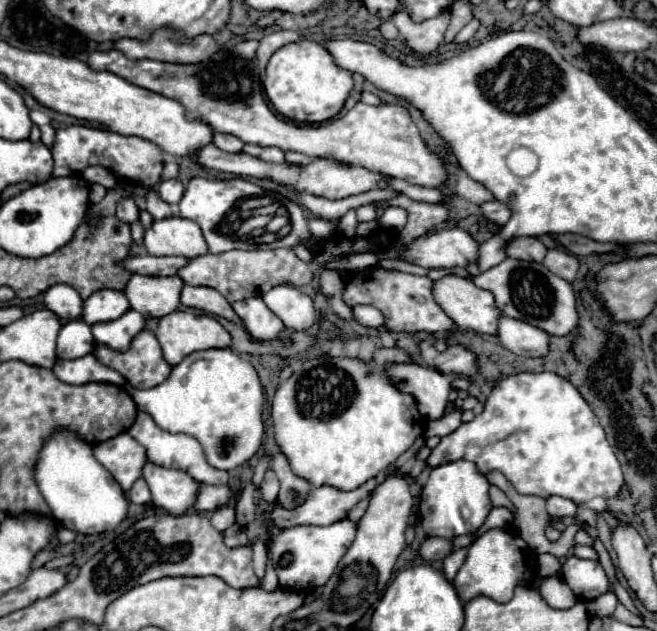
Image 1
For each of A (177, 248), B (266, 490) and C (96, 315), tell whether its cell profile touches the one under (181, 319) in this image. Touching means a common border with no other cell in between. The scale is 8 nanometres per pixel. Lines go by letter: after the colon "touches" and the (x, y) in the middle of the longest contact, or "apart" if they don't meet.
A: apart
B: apart
C: apart

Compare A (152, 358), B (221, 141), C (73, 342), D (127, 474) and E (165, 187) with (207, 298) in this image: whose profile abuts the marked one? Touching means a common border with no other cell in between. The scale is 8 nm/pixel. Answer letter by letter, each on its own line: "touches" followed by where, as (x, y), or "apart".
A: apart
B: apart
C: apart
D: apart
E: apart

